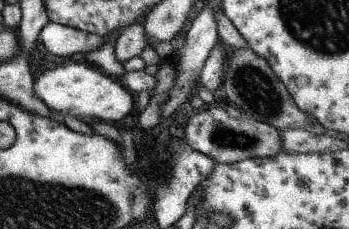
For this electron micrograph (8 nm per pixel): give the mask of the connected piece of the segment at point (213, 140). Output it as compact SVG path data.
M222 104L203 107L200 113L192 115L184 124L184 139L190 149L213 159L216 164L233 164L254 157L265 160L284 151L281 133L275 127L248 116L231 118Z

